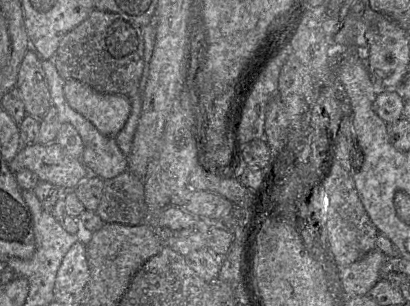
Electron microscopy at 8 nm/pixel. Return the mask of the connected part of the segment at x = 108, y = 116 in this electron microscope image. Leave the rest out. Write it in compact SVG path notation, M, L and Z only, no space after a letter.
M65 80L64 94L73 110L84 116L101 134L108 137L115 138L130 115L129 97L100 93L78 80Z

